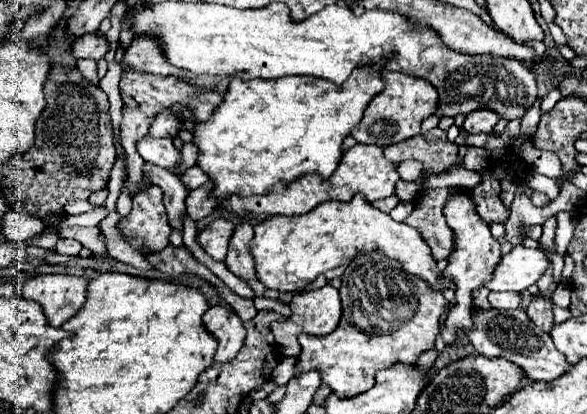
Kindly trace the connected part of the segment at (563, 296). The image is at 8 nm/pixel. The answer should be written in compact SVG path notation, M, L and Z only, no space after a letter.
M557 284L557 288L555 288L553 294L551 294L553 302L555 302L557 306L561 306L561 308L567 308L567 306L569 306L569 296L571 296L571 290L569 290L565 284Z

